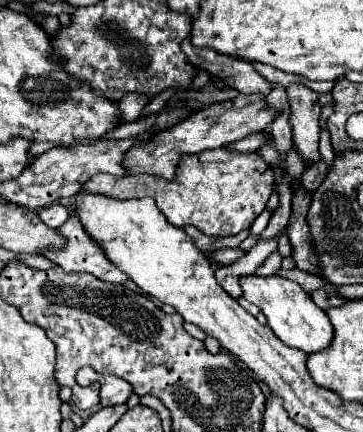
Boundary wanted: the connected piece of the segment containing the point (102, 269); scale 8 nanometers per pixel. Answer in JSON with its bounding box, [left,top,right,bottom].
[48,214,128,284]

